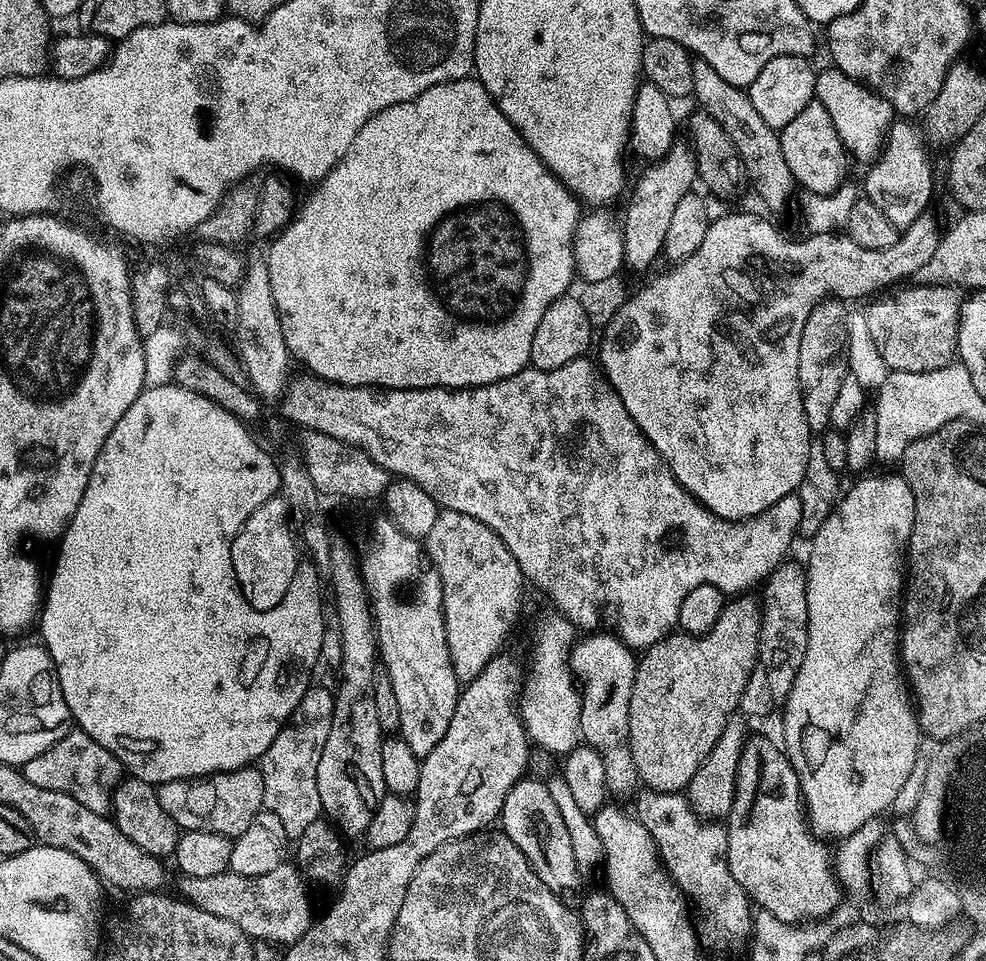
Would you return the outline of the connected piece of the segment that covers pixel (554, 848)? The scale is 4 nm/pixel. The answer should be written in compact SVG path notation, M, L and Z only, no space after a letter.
M525 778L513 786L506 794L506 802L498 817L499 827L526 854L530 866L540 874L542 882L550 886L555 896L567 897L567 892L580 888L581 869L574 862L574 850L570 843L570 833L566 830L558 805L550 798L550 790L543 779Z

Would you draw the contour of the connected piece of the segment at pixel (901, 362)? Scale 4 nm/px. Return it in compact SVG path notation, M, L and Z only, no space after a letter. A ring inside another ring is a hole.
M951 284L919 287L901 287L877 295L871 301L873 304L863 309L871 337L891 371L938 370L953 359L960 321L961 289Z

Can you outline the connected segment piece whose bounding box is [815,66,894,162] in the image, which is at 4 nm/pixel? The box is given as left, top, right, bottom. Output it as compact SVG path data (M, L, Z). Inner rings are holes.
M828 66L824 73L821 71L817 75L815 99L821 100L826 106L830 119L834 121L834 130L838 130L838 138L842 138L844 147L853 161L871 162L880 155L880 149L884 147L884 139L894 123L890 102L886 102L877 92L864 87L857 80L851 80L835 66Z

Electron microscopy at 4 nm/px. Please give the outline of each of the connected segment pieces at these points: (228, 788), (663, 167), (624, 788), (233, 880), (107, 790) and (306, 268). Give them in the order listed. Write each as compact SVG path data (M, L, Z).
M249 766L233 772L216 772L195 780L171 780L156 788L162 810L186 832L213 832L235 838L254 822L264 808L264 783L259 767Z
M673 143L660 161L651 163L636 180L636 189L628 200L628 210L622 214L624 231L624 268L632 272L644 272L657 259L661 259L666 229L674 215L674 209L686 193L693 191L697 183L696 154L687 143Z
M588 634L583 638L577 639L572 645L572 653L570 655L570 663L572 666L572 675L578 681L580 689L580 734L583 743L587 747L593 748L598 754L598 758L602 758L602 766L606 770L606 782L608 783L609 793L616 794L616 792L632 792L637 791L638 777L636 775L636 767L634 766L634 754L630 750L630 694L634 690L634 674L636 673L636 666L638 663L637 657L634 655L633 649L629 648L619 635L611 634L612 636L592 636L596 634Z
M288 862L280 864L278 870L270 870L270 874L243 876L229 870L210 878L184 876L182 882L182 894L188 903L197 904L206 910L206 914L215 914L217 918L234 922L234 926L238 926L238 930L245 932L253 941L290 945L306 934L314 919L308 892L304 889L305 877L299 868Z
M69 730L62 739L54 742L38 758L30 758L30 762L22 765L25 778L34 782L34 786L42 786L42 790L54 790L58 794L70 794L74 802L82 802L86 810L94 810L94 814L105 814L112 807L112 792L122 779L120 759L106 746L98 746L90 734L79 730Z
M465 78L462 80L447 80L445 84L430 86L418 98L407 100L401 104L390 106L370 118L362 130L358 130L358 138L350 142L350 150L326 174L326 178L315 185L312 197L299 205L294 219L283 231L271 241L273 243L268 248L266 263L269 270L270 289L273 291L273 302L276 304L277 314L280 315L282 334L285 335L288 351L298 361L305 364L307 371L313 376L319 376L322 380L331 380L333 384L354 384L357 386L375 386L381 390L391 390L393 388L477 388L493 384L499 380L510 378L518 374L522 369L529 367L530 364L530 346L534 342L534 330L538 330L538 322L542 322L542 314L551 306L559 296L565 295L572 284L572 275L577 275L576 269L576 249L573 247L575 239L575 230L577 221L582 216L581 201L577 199L574 193L544 165L538 154L530 145L524 141L522 134L515 126L508 121L506 114L494 102L494 98L482 86L482 82L475 78Z

